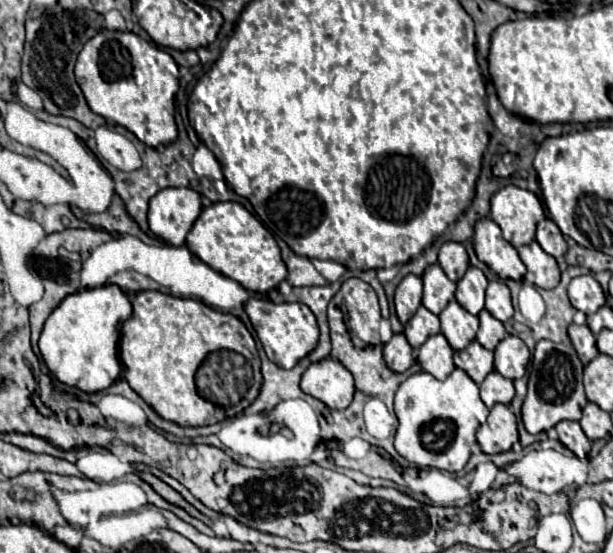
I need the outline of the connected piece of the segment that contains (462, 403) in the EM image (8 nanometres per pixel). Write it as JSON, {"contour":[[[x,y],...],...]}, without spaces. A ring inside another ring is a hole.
{"contour":[[[454,369],[444,381],[426,371],[410,375],[396,391],[394,411],[400,421],[396,451],[418,467],[436,467],[450,473],[464,469],[476,443],[476,429],[486,423],[490,412],[478,395],[478,385],[462,369]]]}

